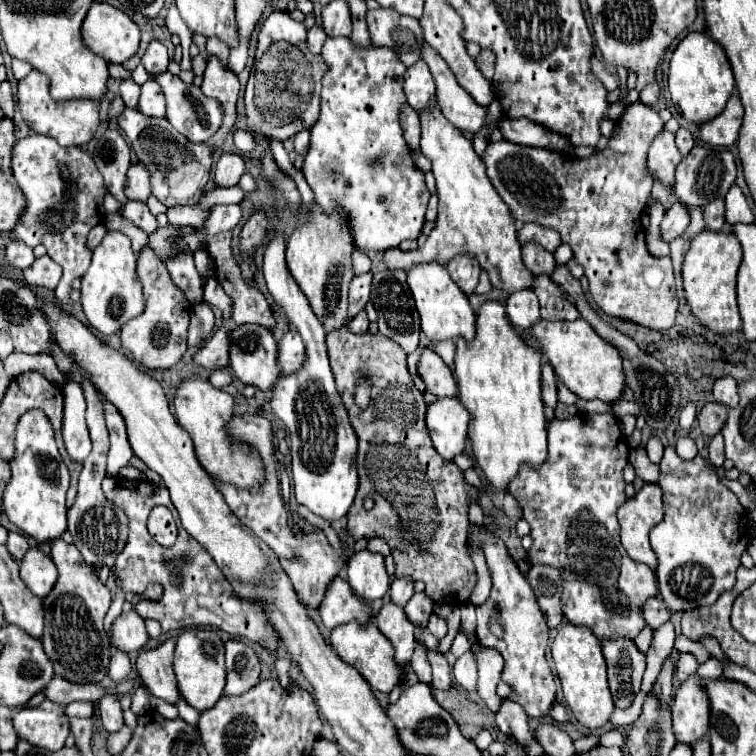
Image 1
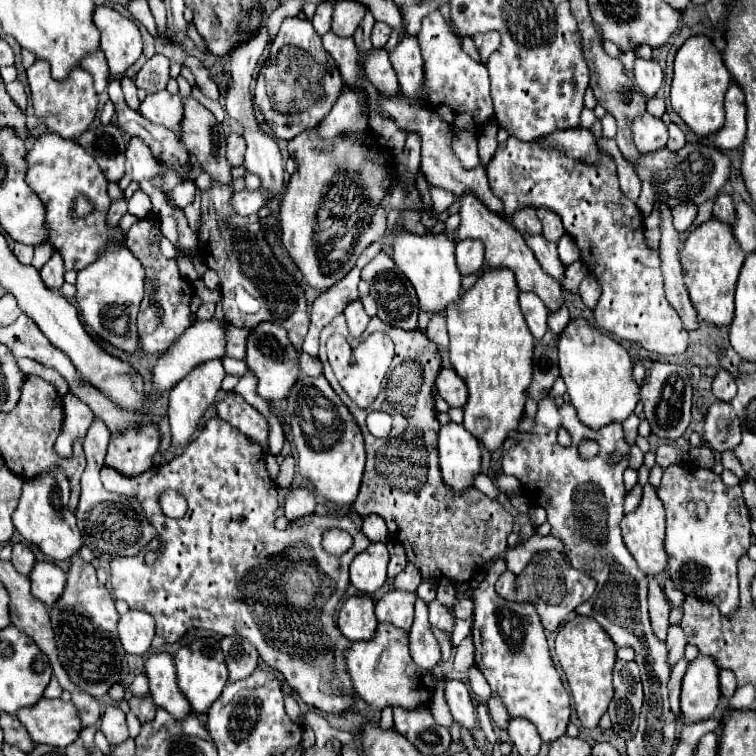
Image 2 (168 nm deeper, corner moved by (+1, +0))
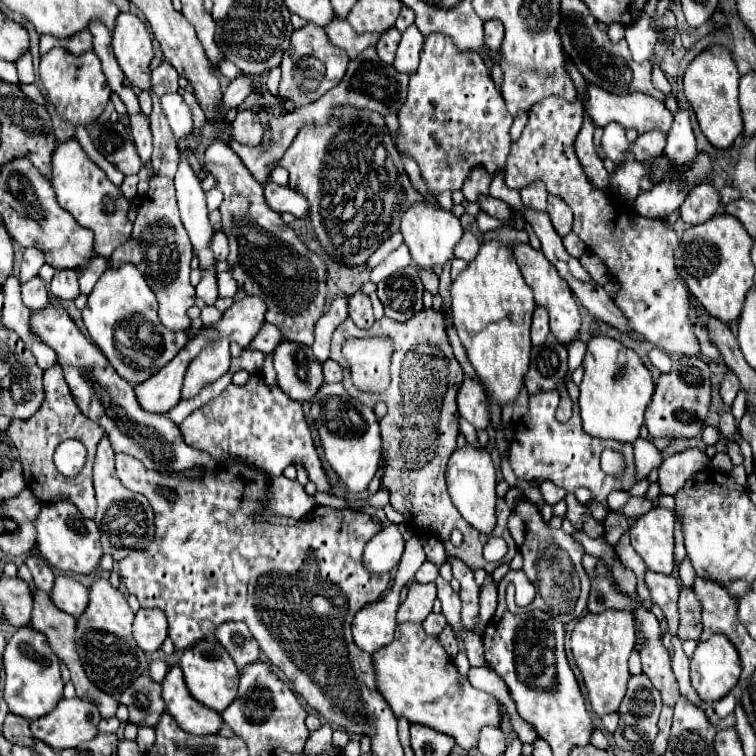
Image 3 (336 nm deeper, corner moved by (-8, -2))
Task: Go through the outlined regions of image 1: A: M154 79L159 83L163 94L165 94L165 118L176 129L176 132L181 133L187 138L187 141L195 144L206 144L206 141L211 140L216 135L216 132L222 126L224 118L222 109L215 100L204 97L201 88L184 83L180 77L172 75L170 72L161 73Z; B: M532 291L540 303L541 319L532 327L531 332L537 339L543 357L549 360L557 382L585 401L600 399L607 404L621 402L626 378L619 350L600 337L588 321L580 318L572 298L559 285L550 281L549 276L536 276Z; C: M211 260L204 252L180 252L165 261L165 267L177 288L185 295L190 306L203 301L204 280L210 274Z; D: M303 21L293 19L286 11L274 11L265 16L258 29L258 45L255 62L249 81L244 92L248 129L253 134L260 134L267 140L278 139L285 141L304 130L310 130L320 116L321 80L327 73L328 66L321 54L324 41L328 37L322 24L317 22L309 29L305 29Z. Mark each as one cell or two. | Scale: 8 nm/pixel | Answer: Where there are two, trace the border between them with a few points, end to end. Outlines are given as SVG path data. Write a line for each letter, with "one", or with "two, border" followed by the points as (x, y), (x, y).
A: one
B: two, border (580, 318), (574, 320), (541, 319)
C: two, border (193, 253), (195, 268), (205, 278)
D: two, border (308, 32), (306, 38), (307, 46), (313, 53), (319, 54)

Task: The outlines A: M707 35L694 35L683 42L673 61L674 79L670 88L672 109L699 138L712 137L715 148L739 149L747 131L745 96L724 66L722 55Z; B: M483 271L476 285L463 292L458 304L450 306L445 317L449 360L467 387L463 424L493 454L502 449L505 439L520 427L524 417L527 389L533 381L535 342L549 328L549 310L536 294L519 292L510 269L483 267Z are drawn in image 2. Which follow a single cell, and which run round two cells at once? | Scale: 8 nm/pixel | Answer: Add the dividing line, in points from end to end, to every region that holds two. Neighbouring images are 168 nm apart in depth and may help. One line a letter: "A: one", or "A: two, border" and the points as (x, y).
A: two, border (733, 82), (729, 85), (723, 96), (724, 122), (712, 136)
B: two, border (519, 292), (517, 302), (520, 312), (531, 335), (536, 340)

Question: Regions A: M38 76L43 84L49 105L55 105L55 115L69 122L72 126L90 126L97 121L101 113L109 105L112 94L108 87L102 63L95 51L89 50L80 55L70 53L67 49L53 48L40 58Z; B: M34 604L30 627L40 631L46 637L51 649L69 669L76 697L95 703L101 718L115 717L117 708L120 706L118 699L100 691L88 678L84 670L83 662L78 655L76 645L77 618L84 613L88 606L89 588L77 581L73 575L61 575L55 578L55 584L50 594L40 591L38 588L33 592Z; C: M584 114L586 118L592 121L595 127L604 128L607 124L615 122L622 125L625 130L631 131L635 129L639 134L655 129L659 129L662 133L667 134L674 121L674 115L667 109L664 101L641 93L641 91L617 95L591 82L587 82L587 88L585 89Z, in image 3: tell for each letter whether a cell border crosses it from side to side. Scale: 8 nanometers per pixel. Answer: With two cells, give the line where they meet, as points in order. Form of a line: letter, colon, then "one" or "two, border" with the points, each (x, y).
A: one
B: two, border (50, 594), (50, 599), (57, 607), (76, 618)
C: one

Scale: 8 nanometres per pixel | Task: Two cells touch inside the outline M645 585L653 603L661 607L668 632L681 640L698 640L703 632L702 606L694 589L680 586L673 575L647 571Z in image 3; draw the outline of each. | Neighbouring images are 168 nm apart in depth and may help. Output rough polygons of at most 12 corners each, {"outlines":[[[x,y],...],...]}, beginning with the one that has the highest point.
{"outlines":[[[647,571],[645,585],[661,607],[668,632],[678,636],[680,584],[673,575]],[[680,586],[679,639],[700,639],[702,606],[694,589]]]}

